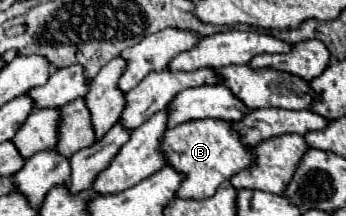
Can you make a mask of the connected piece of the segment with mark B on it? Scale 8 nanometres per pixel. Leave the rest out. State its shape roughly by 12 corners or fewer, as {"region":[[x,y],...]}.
{"region":[[206,118],[166,132],[178,198],[210,198],[256,164],[234,122]]}

